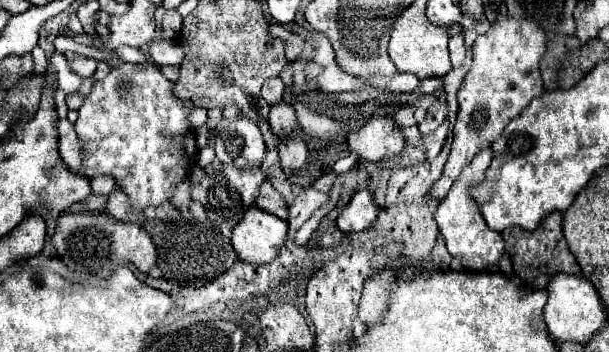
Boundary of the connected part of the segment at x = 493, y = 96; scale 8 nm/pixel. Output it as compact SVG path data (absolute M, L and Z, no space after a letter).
M512 16L498 18L484 36L476 38L472 48L472 68L458 92L460 110L454 126L454 142L442 178L428 190L430 200L442 200L450 192L462 168L468 166L482 148L490 146L502 134L506 124L522 112L522 108L526 108L536 96L544 92L538 70L538 60L544 52L544 30L538 24Z

